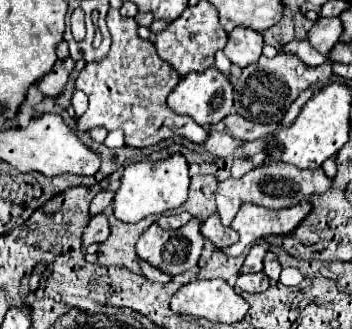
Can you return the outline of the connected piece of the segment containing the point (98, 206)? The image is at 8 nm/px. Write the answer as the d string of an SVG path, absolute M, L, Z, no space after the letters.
M101 190L101 192L93 198L93 202L91 202L91 206L89 206L91 216L95 216L95 214L99 214L99 212L105 212L105 210L113 204L113 198L115 198L115 192Z

